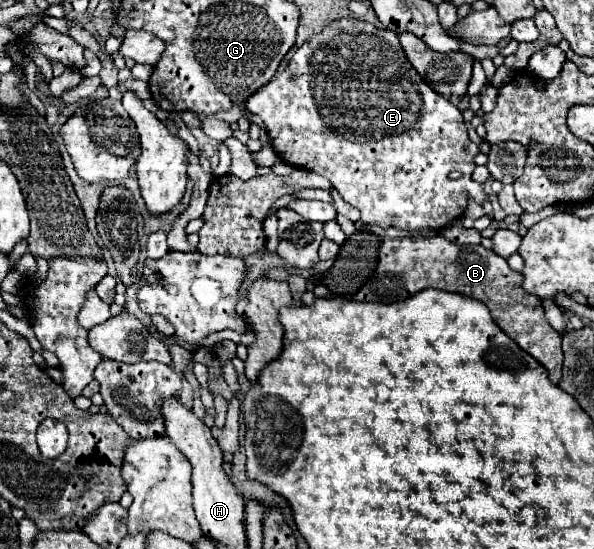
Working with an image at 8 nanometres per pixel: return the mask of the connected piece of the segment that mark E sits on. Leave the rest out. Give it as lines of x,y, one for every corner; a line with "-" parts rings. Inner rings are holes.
341,17
337,21
331,21
323,31
319,31
315,37
309,37
289,59
285,71
277,77
273,77
265,87
261,87
257,93
253,93
247,101
247,111
257,113
267,129
267,135
271,139
273,151
295,167
305,167
309,171
315,171
331,181
331,185
339,191
339,195
357,207
361,211
361,221
367,225
377,225
381,229
389,229
391,225
403,231
441,231
445,225
461,219
461,215
467,211
467,197
473,197
479,205
489,201
489,195
483,191
483,185
473,181
471,173
475,169
475,155
479,153
479,145
475,145
467,137
467,127
463,121
461,111
451,105
445,97
435,93
415,71
415,67
409,63
401,43
399,35
391,29
379,29
367,21
355,19
355,17

